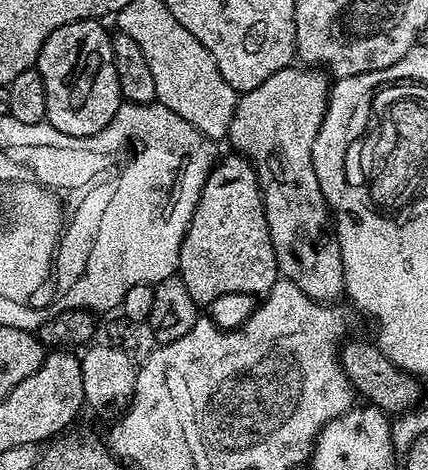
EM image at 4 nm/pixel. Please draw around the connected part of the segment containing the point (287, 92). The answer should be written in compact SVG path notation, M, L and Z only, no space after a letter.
M291 65L272 73L264 85L241 92L228 143L237 154L250 160L258 174L281 278L295 283L316 302L333 304L343 298L346 290L344 265L332 212L312 165L312 145L320 133L330 97L325 78L321 70Z

